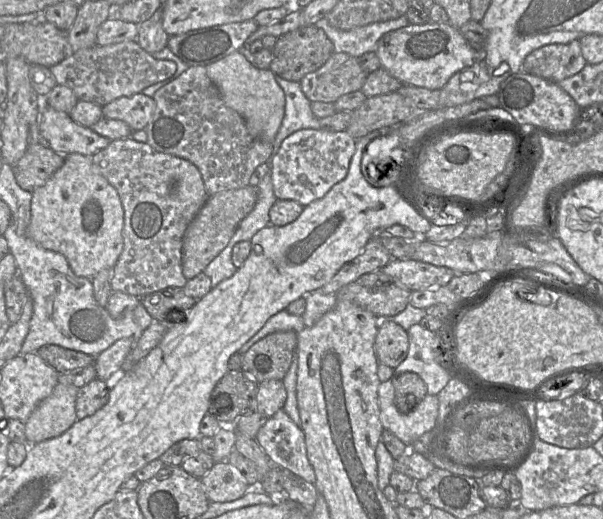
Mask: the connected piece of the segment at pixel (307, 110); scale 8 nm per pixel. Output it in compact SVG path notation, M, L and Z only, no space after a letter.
M275 75L276 82L285 93L285 113L273 141L272 156L283 140L301 129L320 129L320 119L311 110L311 102L303 93L298 81L288 81Z

